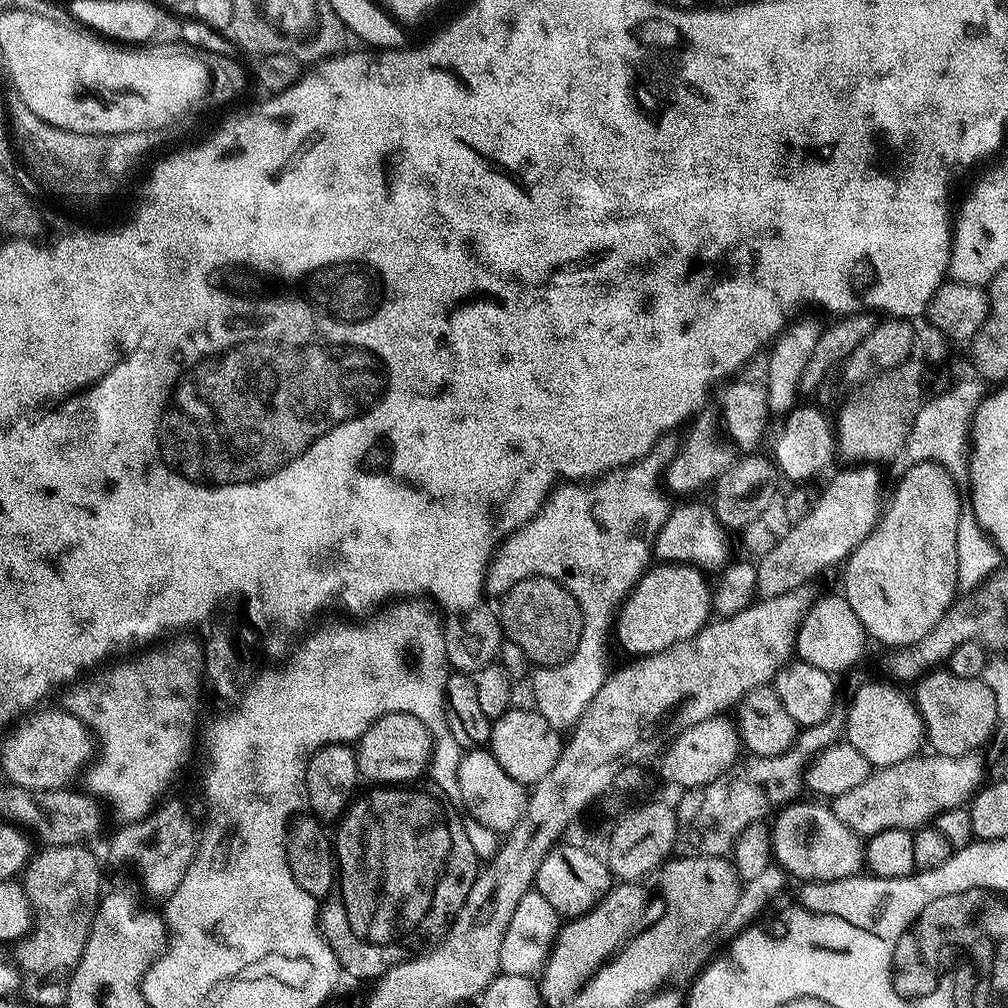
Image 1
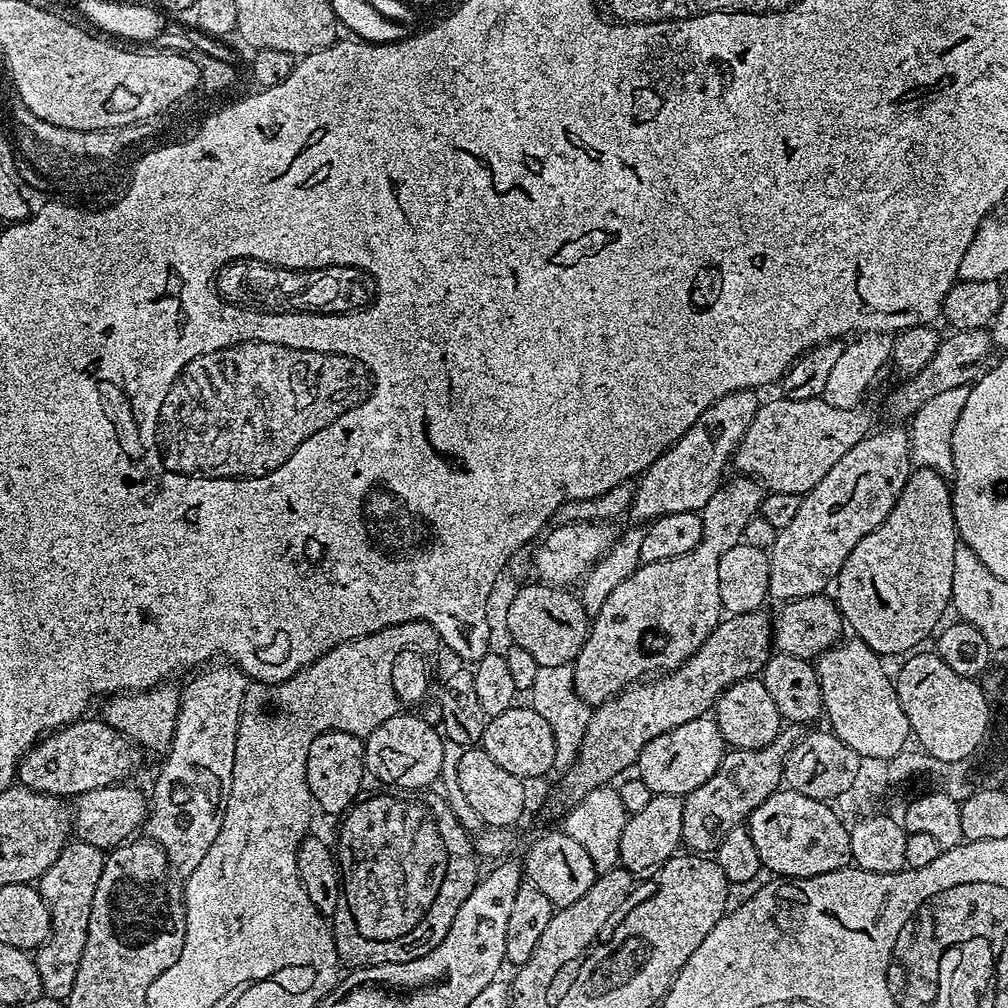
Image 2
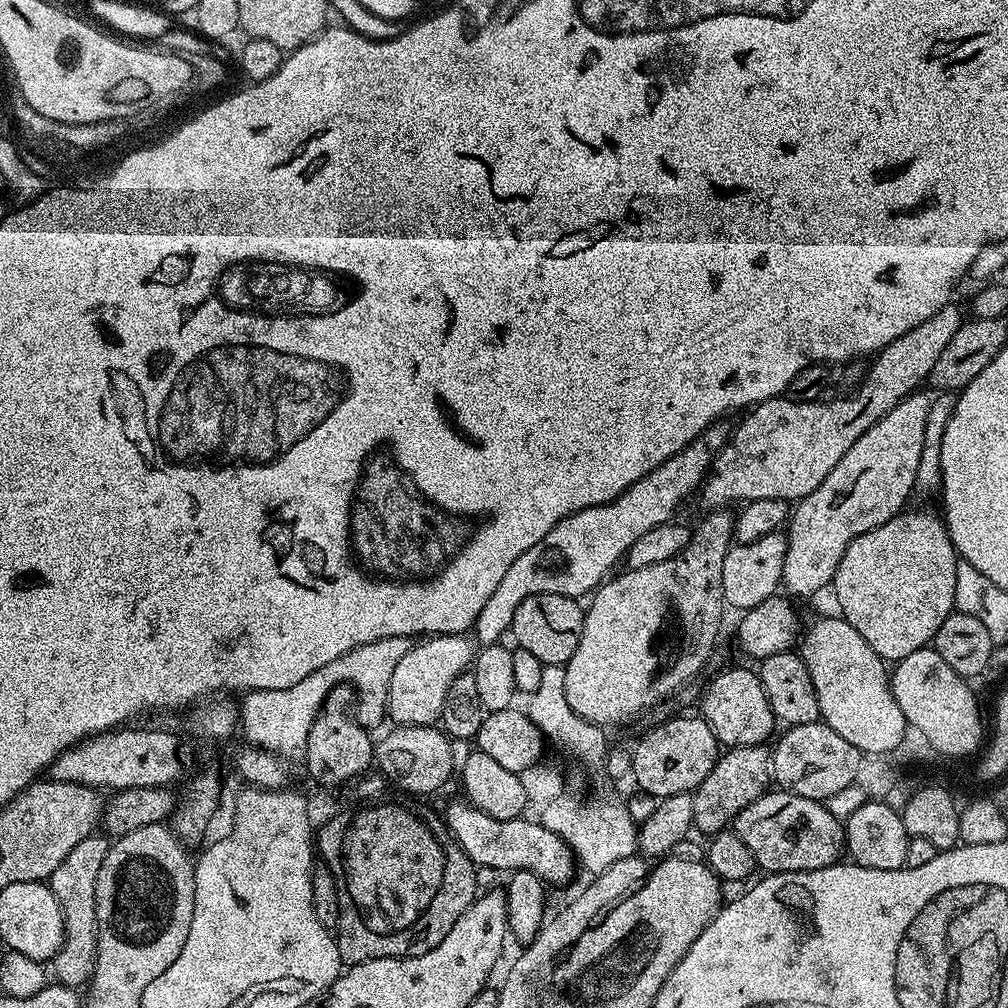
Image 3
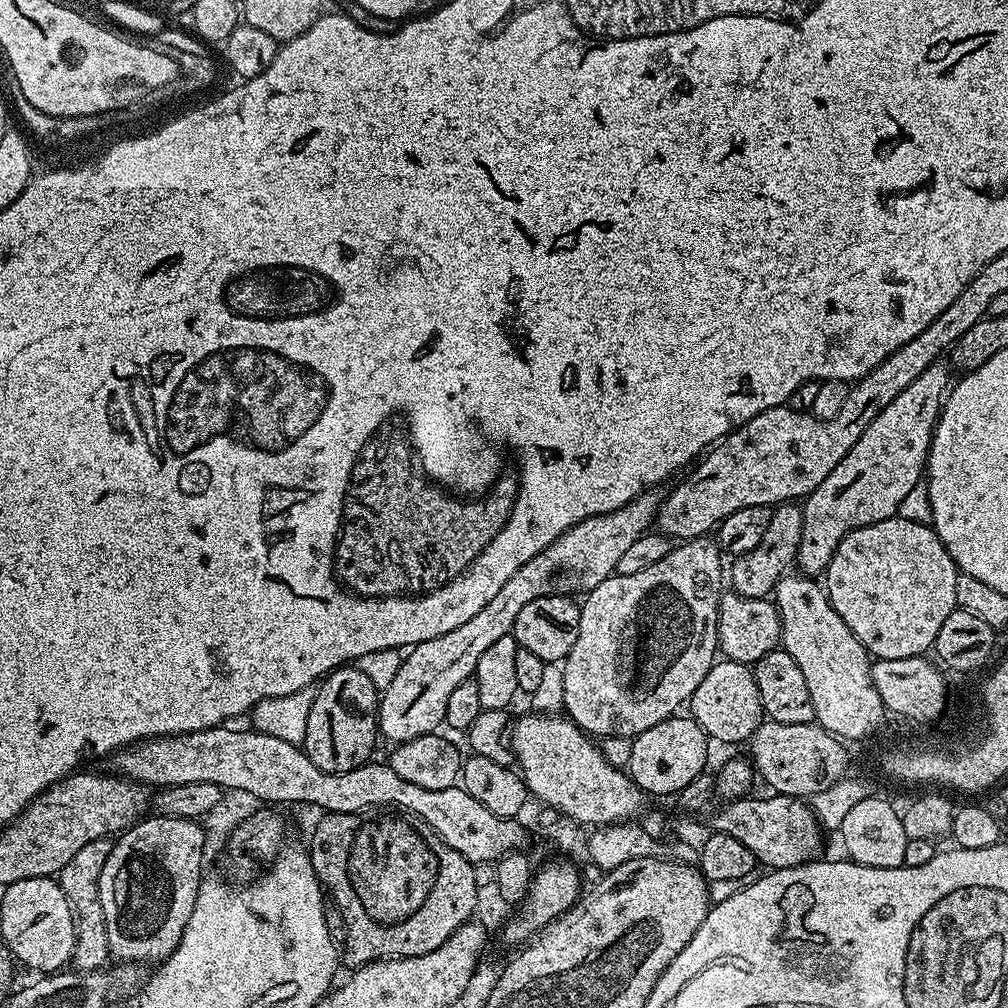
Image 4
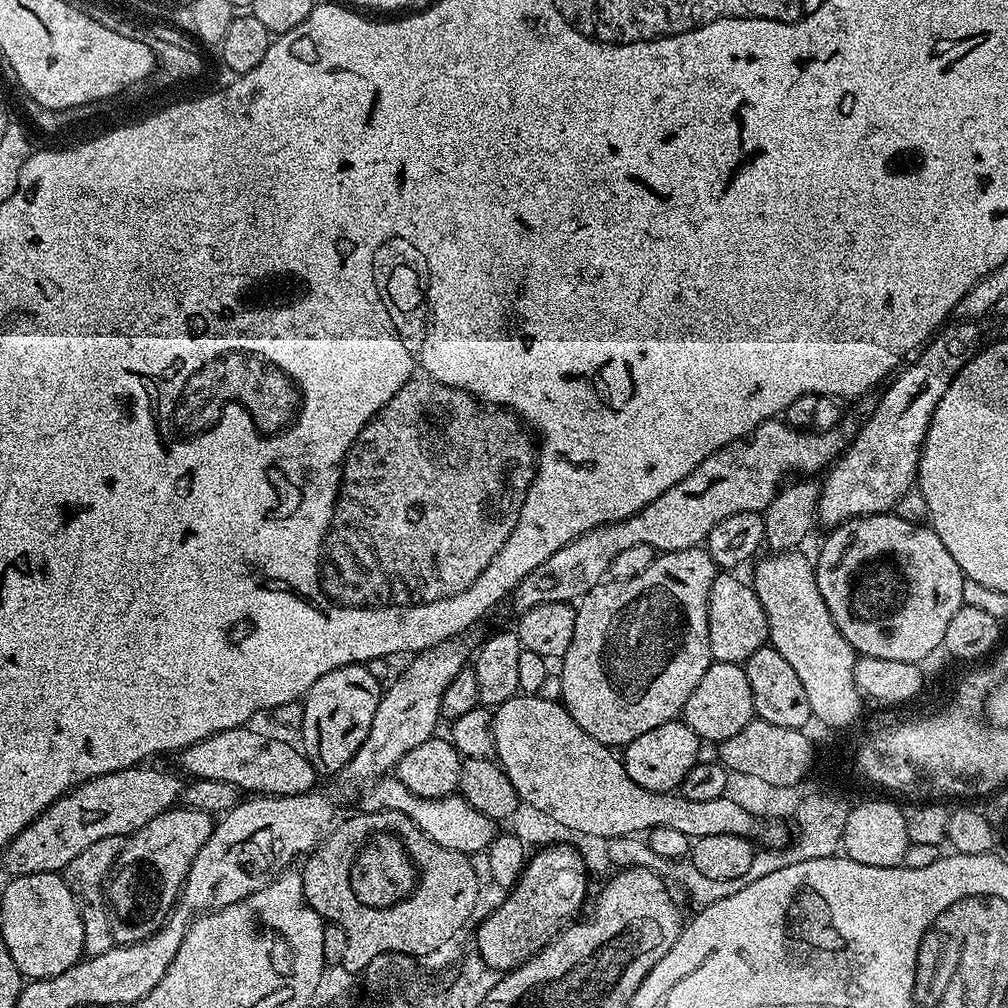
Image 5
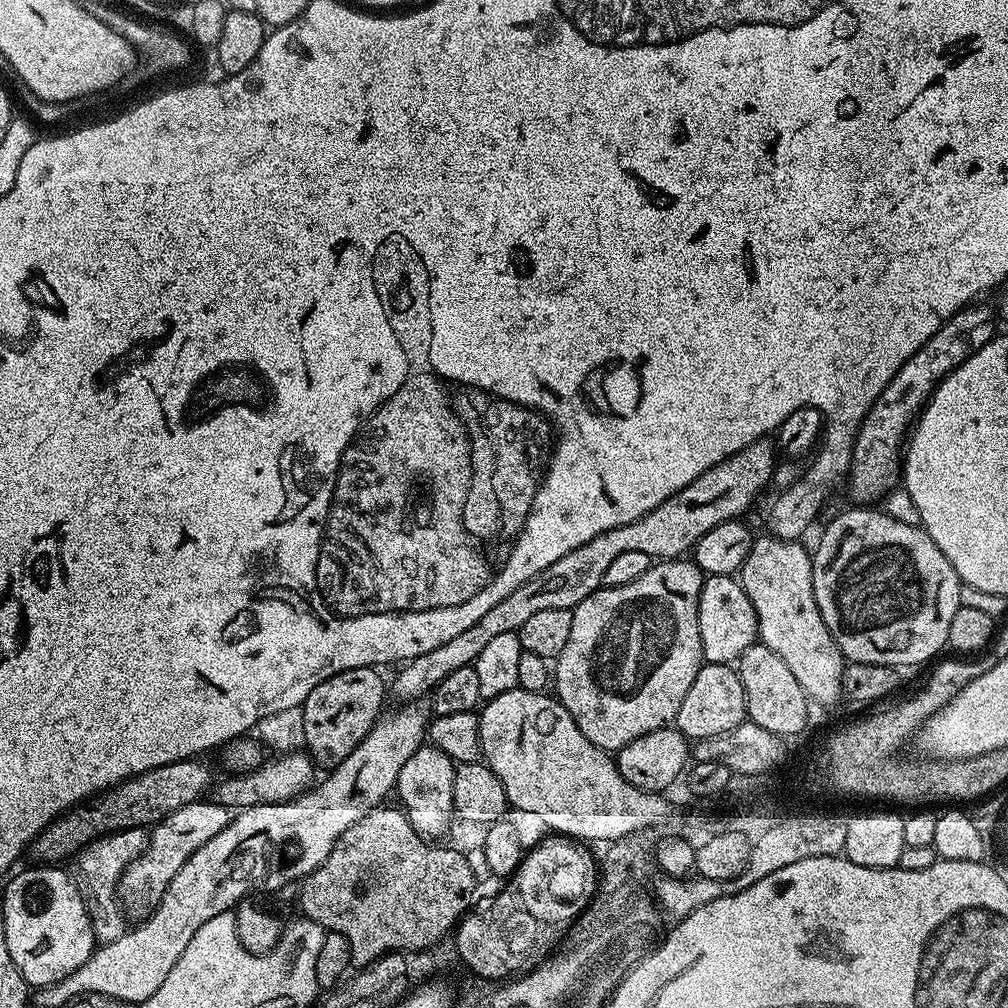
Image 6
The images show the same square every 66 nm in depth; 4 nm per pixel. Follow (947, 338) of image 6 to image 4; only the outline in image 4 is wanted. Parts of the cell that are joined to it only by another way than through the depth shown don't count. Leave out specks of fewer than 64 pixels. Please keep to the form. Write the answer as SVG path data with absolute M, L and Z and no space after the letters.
M937 362L926 366L926 370L922 370L922 374L918 374L918 378L914 378L914 382L910 382L910 386L906 386L906 390L902 390L902 394L898 394L898 398L894 398L894 402L890 402L890 406L886 406L886 410L882 410L878 418L870 422L870 426L866 426L866 430L862 430L862 438L850 446L850 454L846 454L846 458L842 458L842 462L830 470L826 482L822 482L822 486L818 486L803 501L802 542L796 555L801 573L812 578L819 577L819 572L820 575L827 573L832 555L848 532L897 515L903 509L900 507L904 499L915 490L919 480L921 483L928 463L928 447L932 445L932 431L936 428L936 420L950 388L949 365L945 364Z

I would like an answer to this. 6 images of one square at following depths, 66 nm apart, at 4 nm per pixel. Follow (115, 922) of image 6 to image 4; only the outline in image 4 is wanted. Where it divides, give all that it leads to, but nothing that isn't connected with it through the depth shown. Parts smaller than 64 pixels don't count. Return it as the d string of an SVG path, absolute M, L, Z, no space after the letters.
M105 838L89 842L82 846L70 862L58 873L58 883L62 894L66 894L66 902L70 902L72 917L76 923L76 945L72 951L71 963L75 971L83 974L85 972L98 972L109 963L108 939L106 938L106 918L102 914L100 905L100 891L98 882L102 874L102 866L106 866L106 858L110 854L113 841Z

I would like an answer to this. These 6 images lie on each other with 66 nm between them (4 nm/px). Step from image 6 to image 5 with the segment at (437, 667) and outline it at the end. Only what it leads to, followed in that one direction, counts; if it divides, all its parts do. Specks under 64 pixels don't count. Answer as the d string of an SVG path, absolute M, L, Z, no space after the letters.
M872 394L855 401L853 408L856 409L841 422L840 428L832 428L829 432L791 428L780 418L762 422L750 434L710 454L710 458L686 474L682 482L670 486L666 494L654 498L654 502L647 504L641 512L613 524L599 524L594 530L571 540L562 550L550 554L542 566L530 570L530 574L512 589L513 610L523 614L546 602L572 604L579 601L602 583L608 576L610 562L629 546L650 546L656 554L686 550L703 545L710 530L714 530L718 522L726 522L730 514L763 513L785 483L784 476L792 471L800 472L796 474L823 473L843 453L861 421L871 416L876 401L877 397Z

